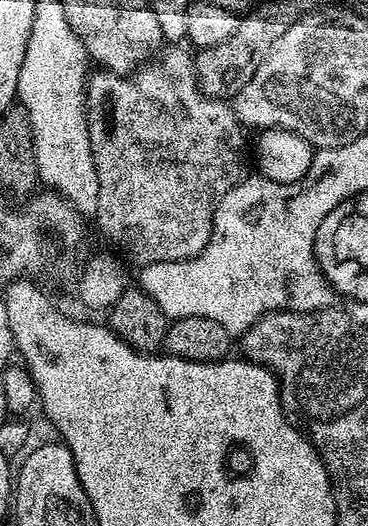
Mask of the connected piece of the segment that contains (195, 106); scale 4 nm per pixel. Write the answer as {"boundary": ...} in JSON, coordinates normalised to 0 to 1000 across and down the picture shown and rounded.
{"boundary":[[[465,84],[429,108],[380,125],[353,144],[310,141],[304,133],[269,129],[261,131],[261,141],[255,135],[245,143],[236,156],[231,200],[239,207],[236,228],[247,241],[247,276],[258,295],[258,317],[269,342],[269,405],[264,409],[266,420],[272,418],[269,430],[337,475],[337,479],[332,477],[337,485],[359,483],[378,496],[378,502],[489,498],[492,494],[533,490],[557,471],[557,464],[568,464],[573,443],[584,432],[584,401],[595,397],[622,363],[647,346],[658,346],[674,329],[671,262],[660,257],[666,241],[652,232],[649,222],[639,219],[636,207],[609,188],[573,186],[565,179],[552,177],[541,162],[535,118],[516,99],[522,101],[505,86]]]}

